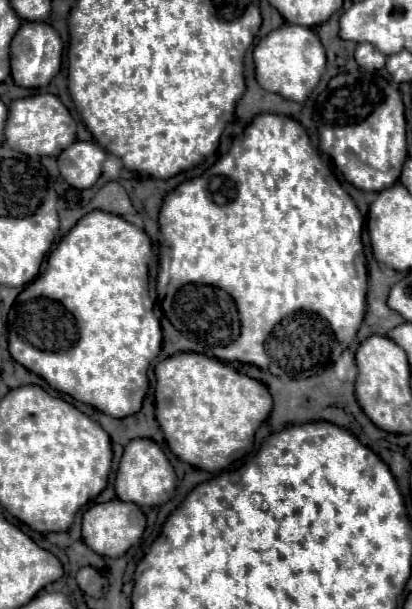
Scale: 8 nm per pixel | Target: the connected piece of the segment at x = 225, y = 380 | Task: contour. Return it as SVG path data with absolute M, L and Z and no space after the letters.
M177 353L161 361L155 375L157 421L179 459L197 469L221 471L250 452L255 431L273 407L271 393L261 381L201 353Z

